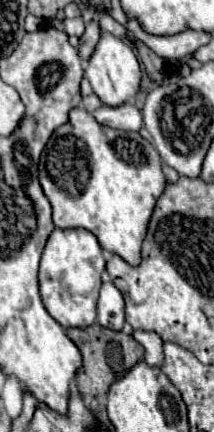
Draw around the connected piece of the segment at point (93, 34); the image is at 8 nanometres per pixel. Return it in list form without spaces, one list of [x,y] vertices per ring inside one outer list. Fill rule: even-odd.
[[[91,21],[87,23],[85,27],[85,33],[81,37],[81,47],[79,47],[79,55],[83,59],[83,65],[87,65],[87,61],[91,59],[97,43],[101,39],[101,27],[99,27],[99,21]]]

